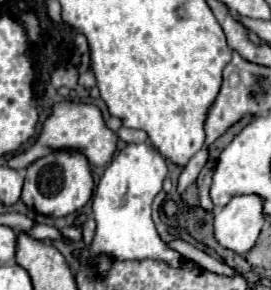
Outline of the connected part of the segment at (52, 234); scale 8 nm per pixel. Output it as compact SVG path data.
M35 223L35 225L27 231L27 235L29 235L31 239L35 239L35 241L53 241L53 239L61 239L61 237L59 237L59 231L57 231L55 227L43 225L43 223Z

